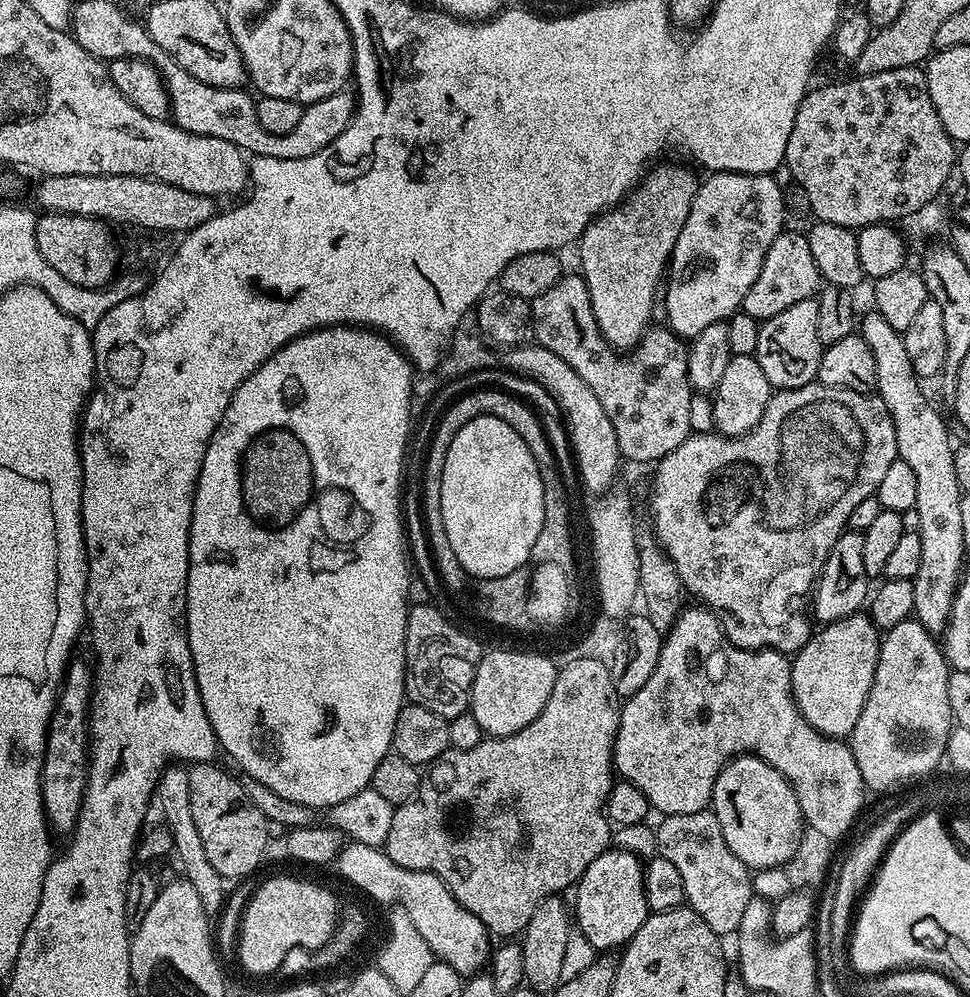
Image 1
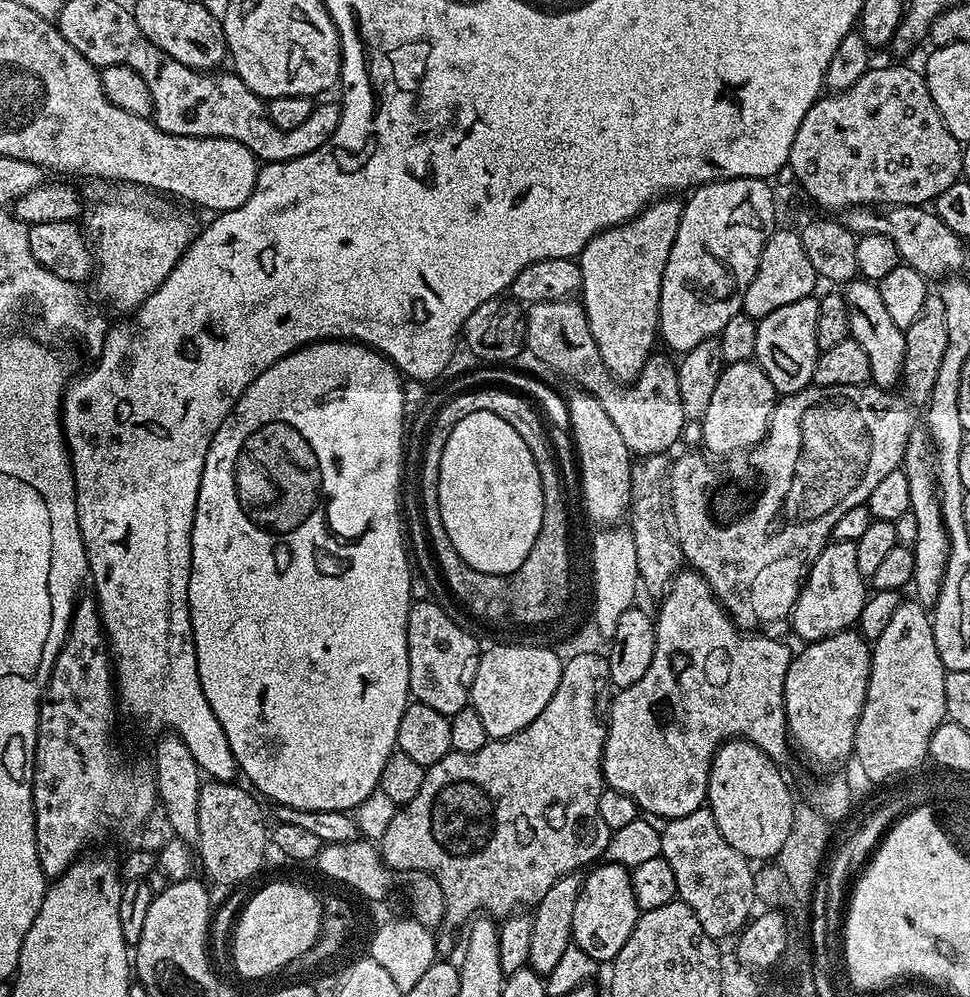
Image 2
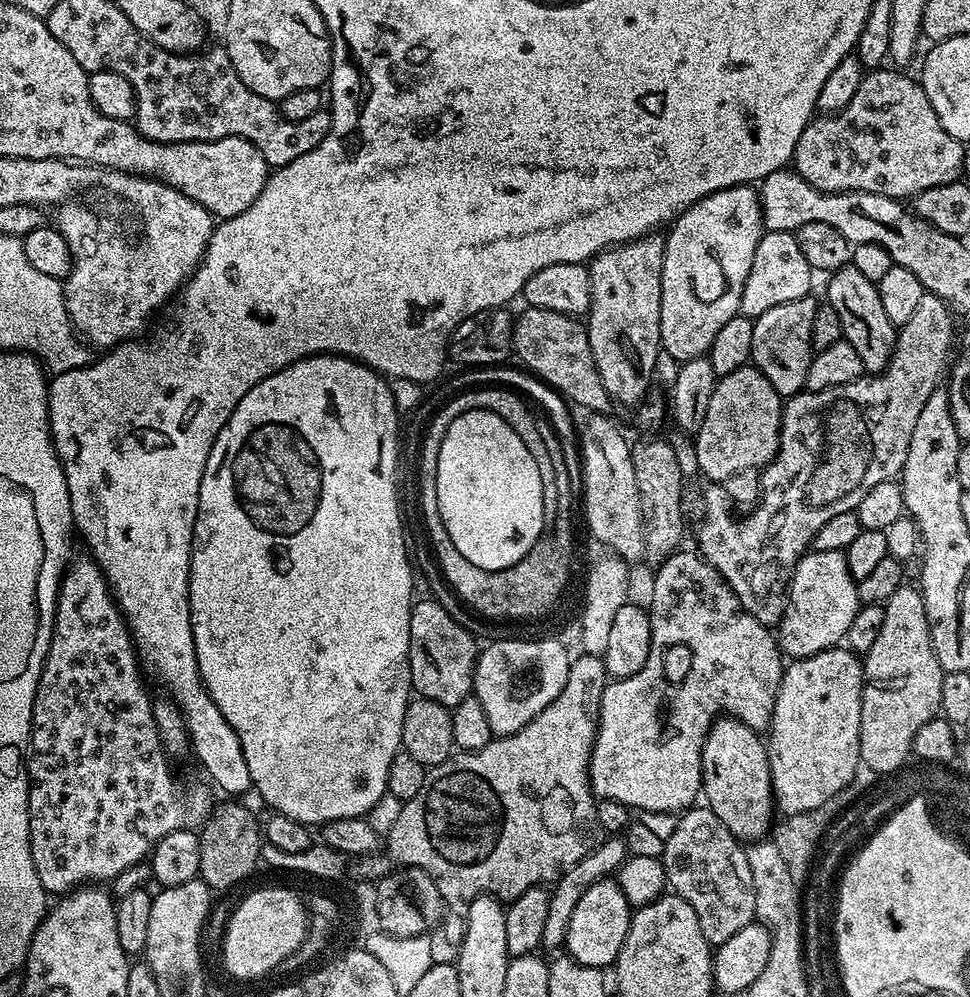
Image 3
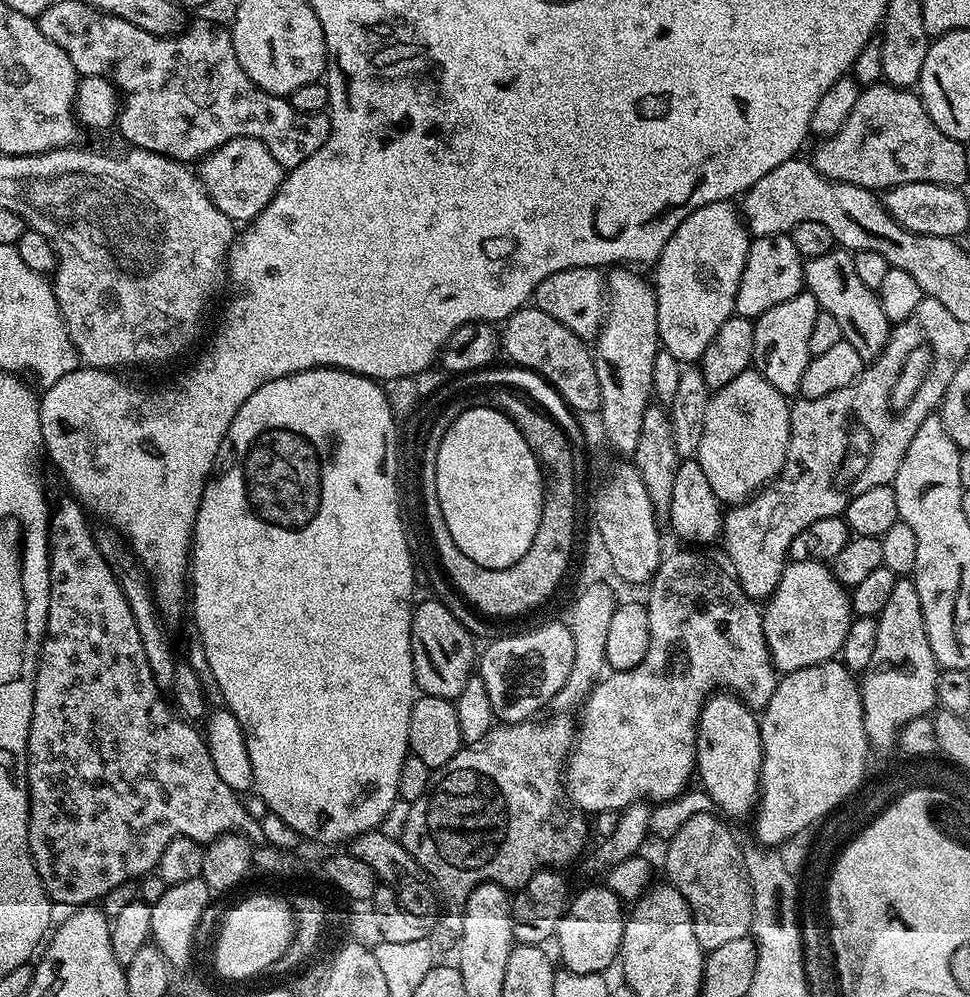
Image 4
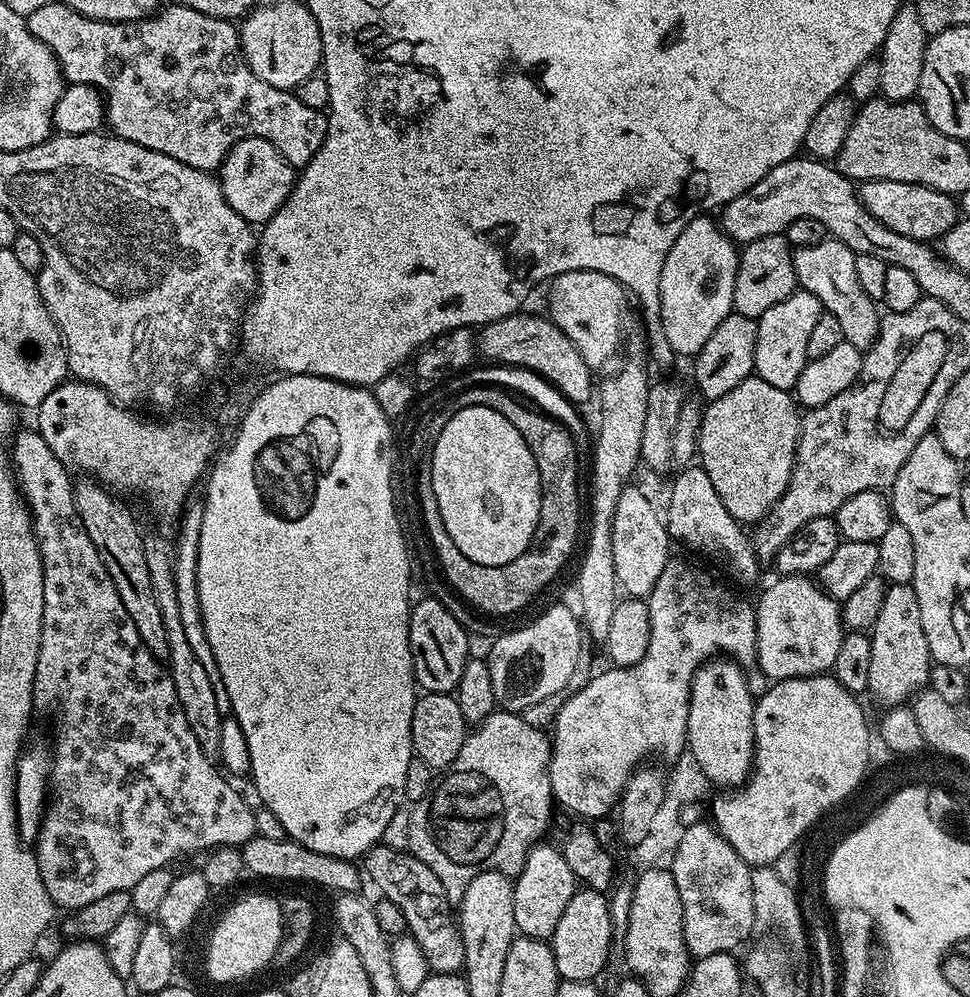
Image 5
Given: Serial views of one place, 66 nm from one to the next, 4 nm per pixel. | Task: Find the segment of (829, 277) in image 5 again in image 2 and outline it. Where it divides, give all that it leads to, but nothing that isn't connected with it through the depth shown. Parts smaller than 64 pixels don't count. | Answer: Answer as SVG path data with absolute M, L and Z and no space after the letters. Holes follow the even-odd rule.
M863 278L850 280L842 295L846 302L846 310L850 314L848 334L850 339L858 342L858 346L862 346L862 351L866 353L871 383L885 390L895 389L901 383L904 363L908 357L905 329L894 326L894 321L890 319L890 313L882 302L879 287L873 281Z

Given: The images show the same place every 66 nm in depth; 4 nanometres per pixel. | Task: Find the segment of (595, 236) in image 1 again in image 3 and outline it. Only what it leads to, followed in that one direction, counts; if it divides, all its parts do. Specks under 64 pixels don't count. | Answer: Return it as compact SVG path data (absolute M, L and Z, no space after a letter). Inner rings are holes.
M649 234L640 240L631 240L628 244L617 244L615 248L606 248L592 257L587 265L590 274L590 294L592 307L588 309L586 327L590 350L606 386L609 397L624 406L637 405L654 384L656 359L662 351L660 346L660 327L662 326L662 262L664 261L665 237Z

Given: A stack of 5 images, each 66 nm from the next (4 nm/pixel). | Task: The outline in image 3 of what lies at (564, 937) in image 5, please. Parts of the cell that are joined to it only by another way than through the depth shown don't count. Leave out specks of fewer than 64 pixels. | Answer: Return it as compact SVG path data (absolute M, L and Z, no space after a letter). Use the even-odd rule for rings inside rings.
M615 879L594 882L586 890L586 894L582 894L578 906L574 906L574 914L570 914L566 941L566 952L569 952L567 955L582 966L604 970L615 965L618 950L622 950L622 942L626 942L626 930L632 921L633 911L634 909L626 902L626 894L622 894Z

